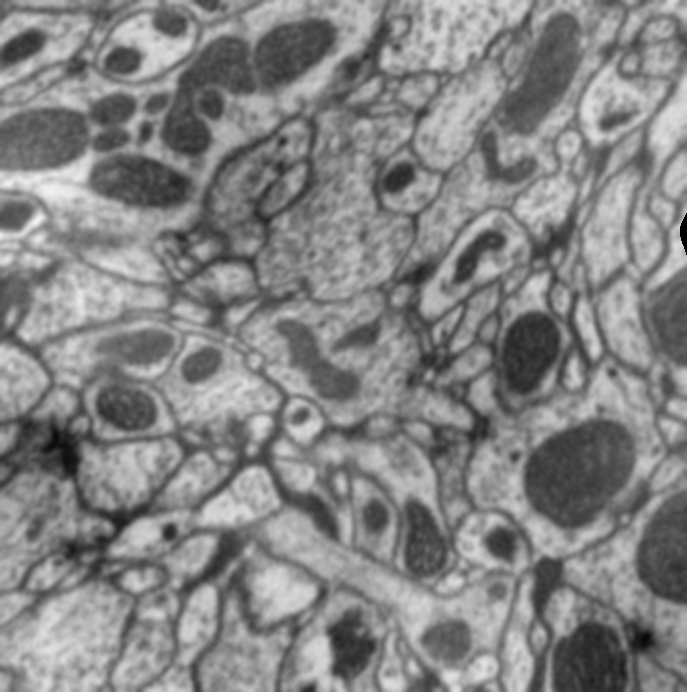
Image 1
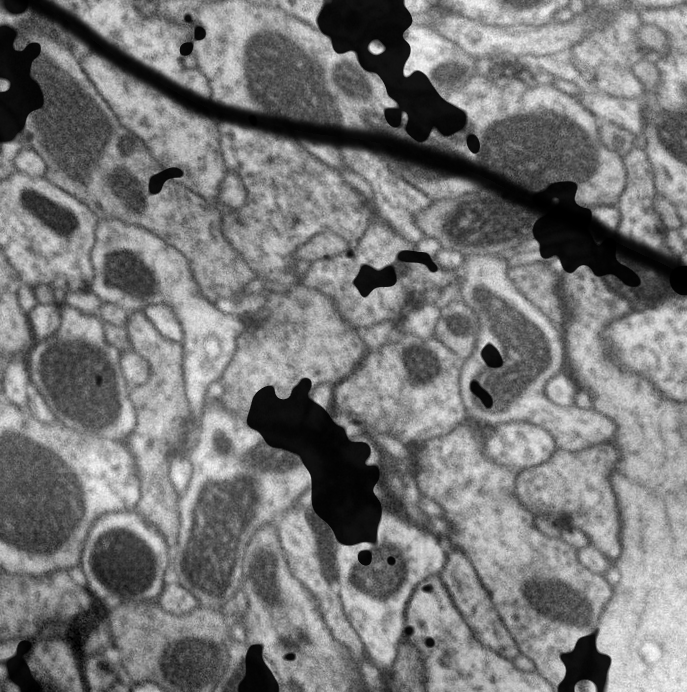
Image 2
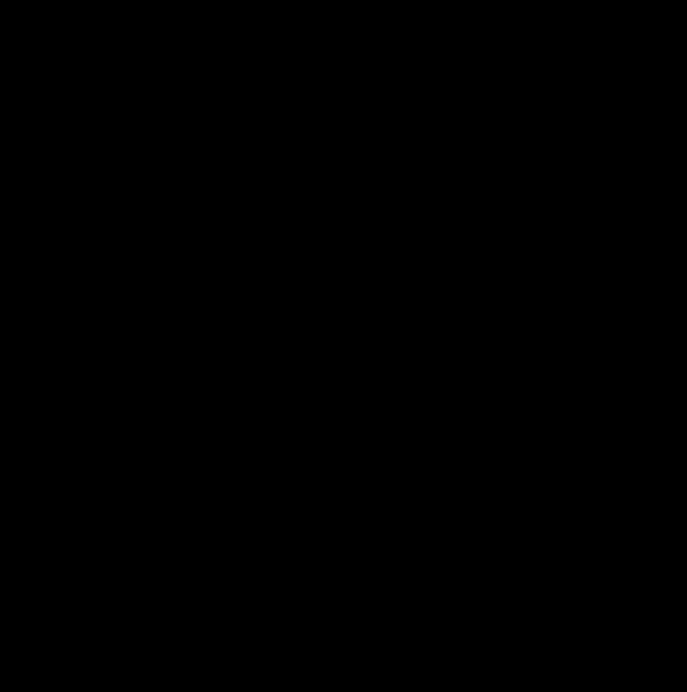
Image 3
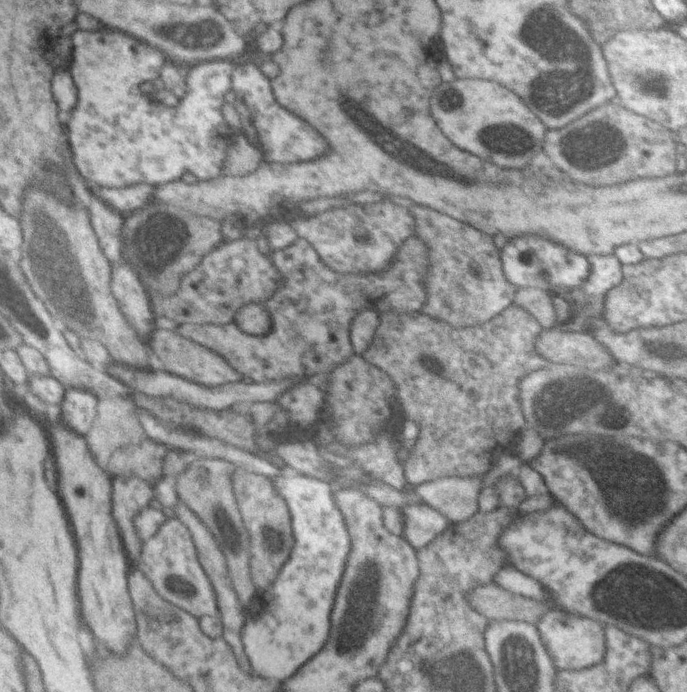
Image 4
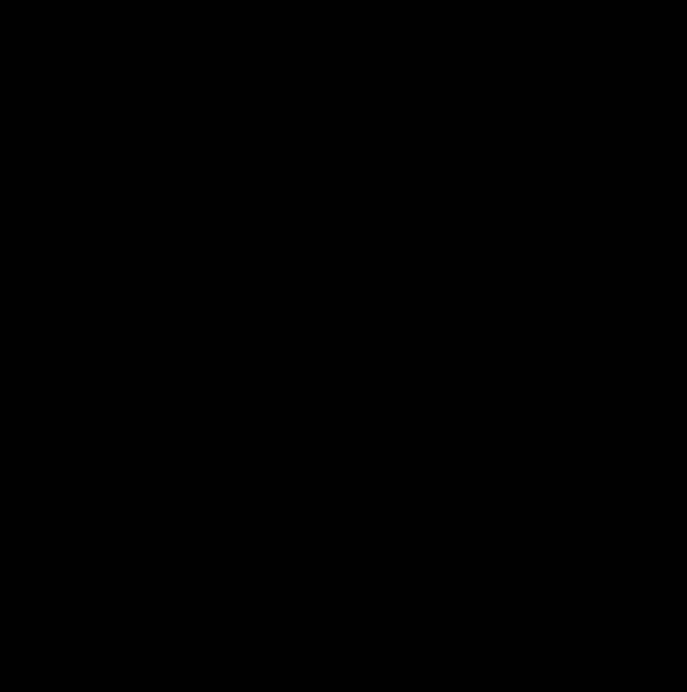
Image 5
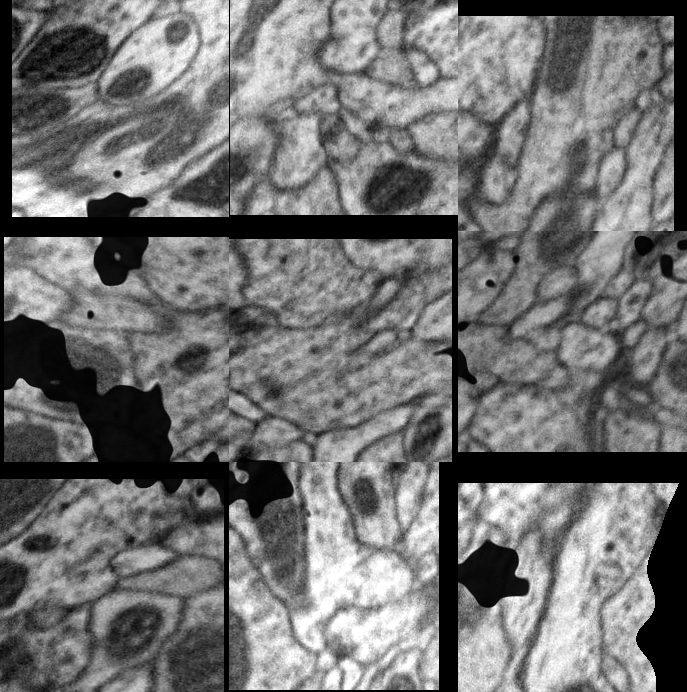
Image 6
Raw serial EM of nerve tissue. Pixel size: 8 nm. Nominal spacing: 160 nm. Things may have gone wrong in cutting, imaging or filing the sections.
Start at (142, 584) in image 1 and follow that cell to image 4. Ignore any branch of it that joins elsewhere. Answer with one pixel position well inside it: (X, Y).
(605, 582)

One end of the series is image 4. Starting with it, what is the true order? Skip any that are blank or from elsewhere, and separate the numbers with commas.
4, 6, 1, 2

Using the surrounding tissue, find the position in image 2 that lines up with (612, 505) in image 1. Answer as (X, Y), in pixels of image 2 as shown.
(2, 527)

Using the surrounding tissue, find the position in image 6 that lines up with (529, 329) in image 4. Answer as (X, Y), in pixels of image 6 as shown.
(86, 289)

